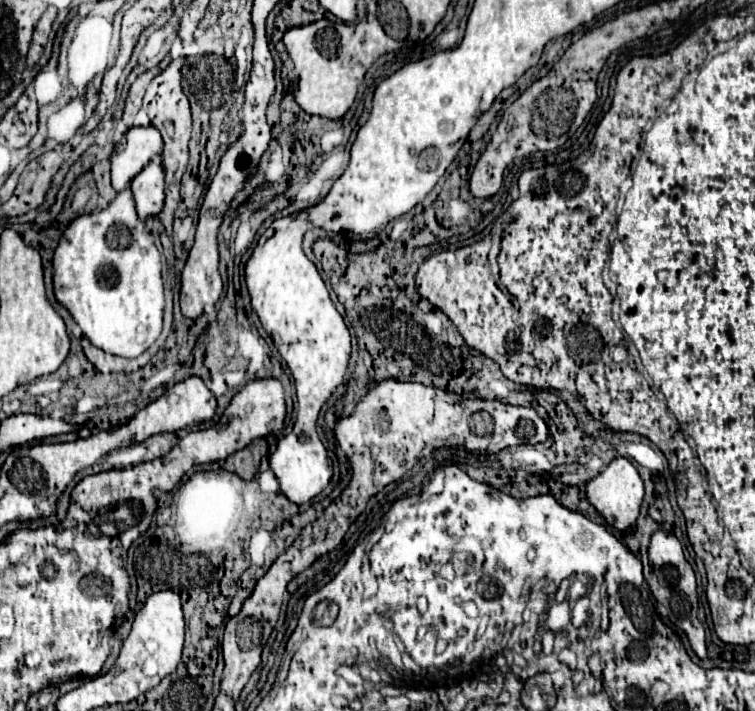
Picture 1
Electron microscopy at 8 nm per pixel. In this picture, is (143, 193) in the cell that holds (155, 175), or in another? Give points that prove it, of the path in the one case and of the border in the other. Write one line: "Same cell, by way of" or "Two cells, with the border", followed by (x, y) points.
Same cell, by way of (146, 184)

